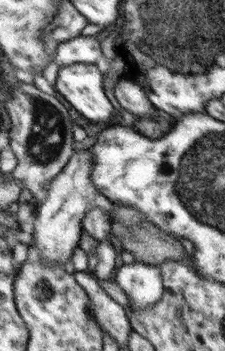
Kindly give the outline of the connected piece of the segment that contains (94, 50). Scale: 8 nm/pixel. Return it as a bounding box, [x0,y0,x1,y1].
[52,34,103,68]

